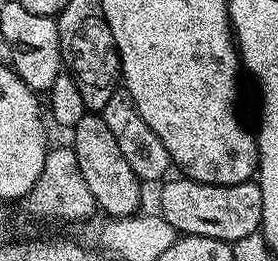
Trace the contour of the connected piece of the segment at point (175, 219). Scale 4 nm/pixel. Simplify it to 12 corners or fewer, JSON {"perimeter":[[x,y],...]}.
{"perimeter":[[255,180],[159,186],[159,216],[177,234],[229,243],[256,233]]}

